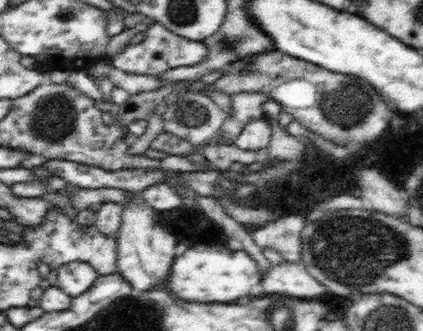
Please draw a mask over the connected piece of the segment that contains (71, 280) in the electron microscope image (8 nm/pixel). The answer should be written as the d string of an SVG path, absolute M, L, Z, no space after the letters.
M81 261L64 264L58 267L56 272L59 278L57 286L69 292L71 296L79 296L89 290L99 276L99 273L88 262Z

